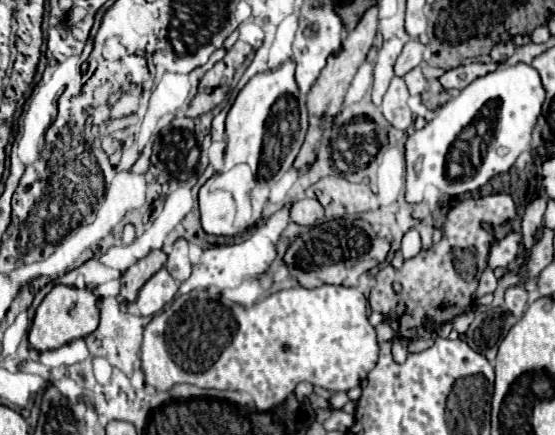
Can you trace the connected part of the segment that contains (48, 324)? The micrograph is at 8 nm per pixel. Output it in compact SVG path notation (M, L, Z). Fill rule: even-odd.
M55 285L49 295L43 299L43 303L39 305L31 331L29 331L29 343L33 349L37 349L39 353L49 351L49 349L57 349L77 337L87 337L89 333L93 333L99 325L99 307L97 307L97 297L91 289L77 289L77 287L69 287L69 285Z

